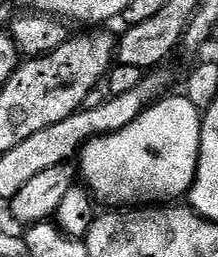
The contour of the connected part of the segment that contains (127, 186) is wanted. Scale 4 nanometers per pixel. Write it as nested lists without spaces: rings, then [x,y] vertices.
[[[185,94],[169,95],[159,98],[141,111],[132,125],[111,135],[89,139],[85,147],[81,148],[80,179],[99,204],[106,203],[102,205],[110,209],[130,209],[135,205],[170,205],[189,192],[198,172],[202,115],[196,105],[186,99]]]

